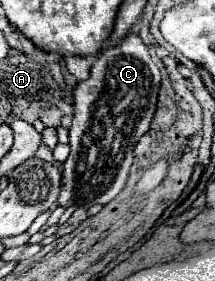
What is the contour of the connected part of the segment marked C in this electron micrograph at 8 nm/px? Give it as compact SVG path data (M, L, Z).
M135 33L97 55L91 77L75 87L75 115L69 129L71 153L63 163L57 205L89 209L95 203L107 205L121 193L133 163L133 147L149 131L155 115L159 83L161 73Z

